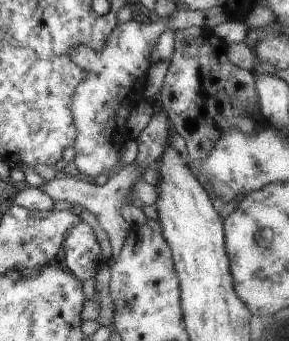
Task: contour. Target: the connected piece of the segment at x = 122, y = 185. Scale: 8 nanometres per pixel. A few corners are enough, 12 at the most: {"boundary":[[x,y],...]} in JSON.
{"boundary":[[122,167],[102,186],[60,177],[37,187],[54,202],[79,202],[102,227],[112,257],[127,232],[120,208],[144,169]]}

